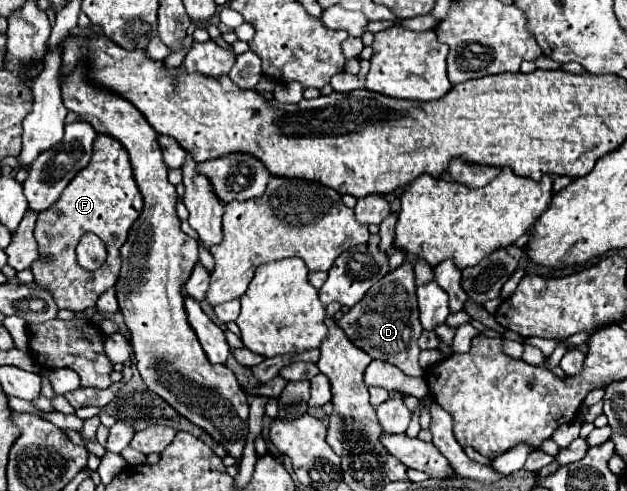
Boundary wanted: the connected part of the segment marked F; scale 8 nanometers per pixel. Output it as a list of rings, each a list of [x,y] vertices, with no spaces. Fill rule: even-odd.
[[[96,135],[90,163],[70,181],[60,199],[36,219],[34,237],[38,241],[40,257],[30,267],[36,285],[52,291],[60,309],[70,309],[78,315],[88,307],[94,307],[98,297],[118,279],[122,263],[120,247],[126,243],[128,229],[138,219],[142,205],[144,201],[134,181],[126,149],[110,135]],[[84,233],[96,233],[108,251],[106,261],[96,271],[86,271],[76,261],[76,245]],[[48,257],[52,261],[46,261]]]

